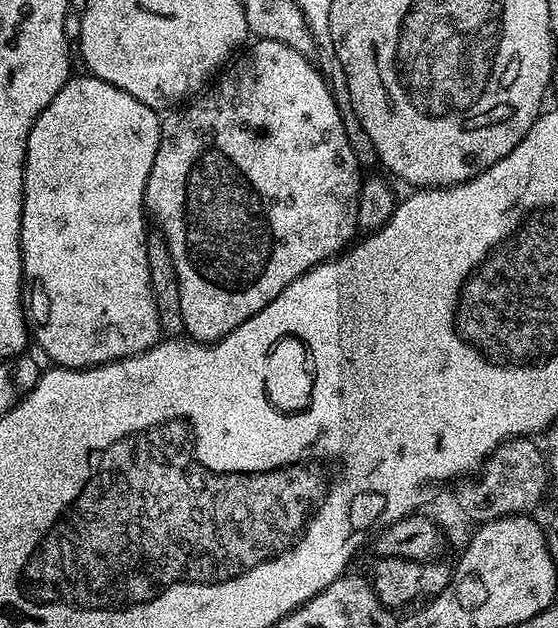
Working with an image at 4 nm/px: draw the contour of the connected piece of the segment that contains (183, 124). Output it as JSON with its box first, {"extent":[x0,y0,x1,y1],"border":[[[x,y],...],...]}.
{"extent":[145,38,363,342],"border":[[[266,38],[254,43],[253,47],[250,45],[244,53],[234,57],[204,93],[185,104],[190,106],[182,105],[164,115],[159,148],[155,152],[151,172],[145,182],[145,208],[152,225],[154,222],[157,225],[154,227],[165,238],[171,252],[171,260],[175,260],[184,333],[194,342],[218,342],[224,334],[230,334],[232,330],[239,328],[243,320],[251,320],[251,316],[267,308],[267,304],[271,304],[275,296],[279,296],[279,292],[287,288],[287,284],[303,276],[312,266],[337,257],[359,234],[357,213],[363,171],[357,167],[357,154],[349,143],[348,132],[345,131],[348,130],[347,124],[339,120],[339,108],[331,96],[325,77],[313,62],[309,63],[310,59],[306,55],[295,52],[295,48],[287,48],[287,44],[279,44]]]}

